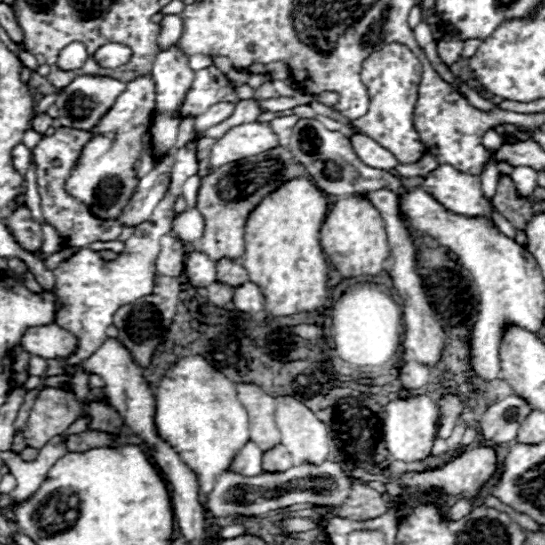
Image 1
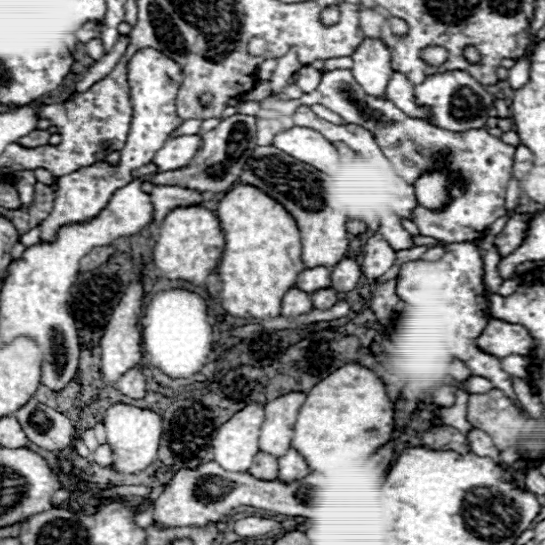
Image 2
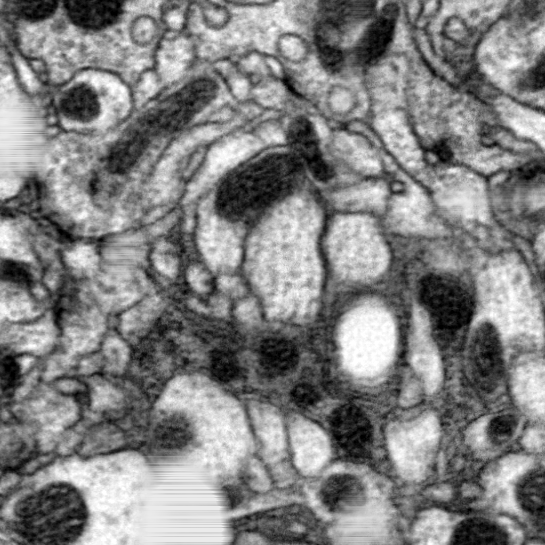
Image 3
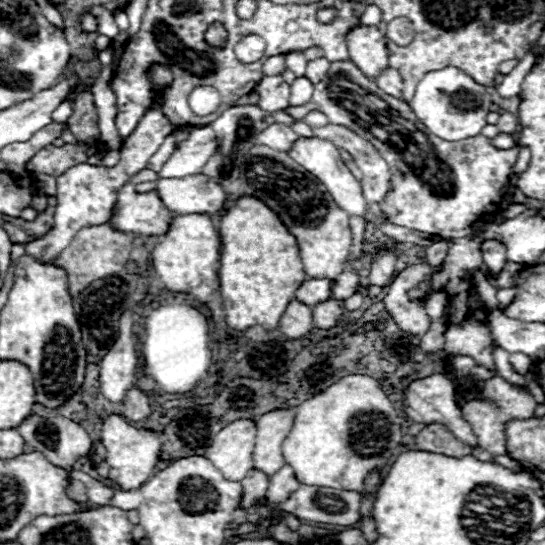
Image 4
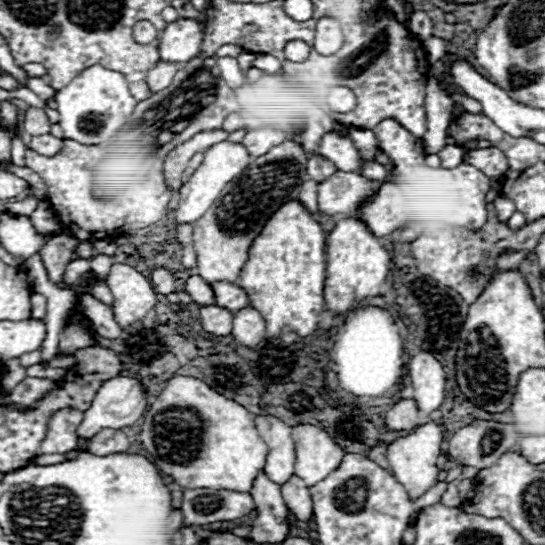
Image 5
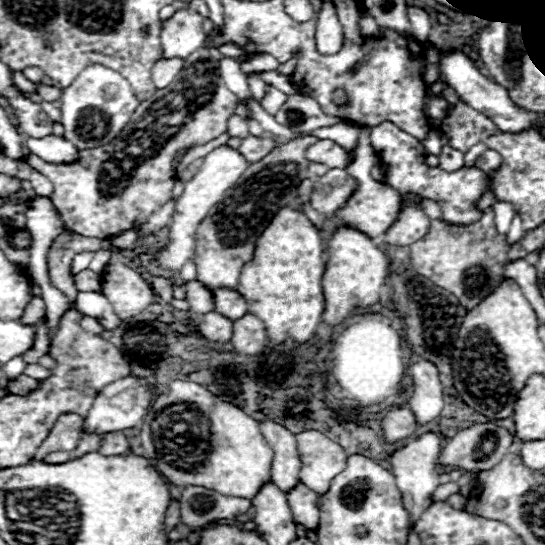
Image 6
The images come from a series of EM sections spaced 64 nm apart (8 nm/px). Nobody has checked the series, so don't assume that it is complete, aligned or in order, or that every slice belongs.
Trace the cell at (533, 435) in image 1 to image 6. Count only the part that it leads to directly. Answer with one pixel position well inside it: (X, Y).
(537, 455)

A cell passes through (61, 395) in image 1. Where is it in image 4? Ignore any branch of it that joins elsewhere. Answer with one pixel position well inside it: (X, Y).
(503, 402)

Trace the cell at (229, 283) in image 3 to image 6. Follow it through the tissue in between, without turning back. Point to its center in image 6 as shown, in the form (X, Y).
(228, 302)

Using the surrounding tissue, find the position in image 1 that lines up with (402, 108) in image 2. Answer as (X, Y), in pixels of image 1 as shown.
(142, 108)

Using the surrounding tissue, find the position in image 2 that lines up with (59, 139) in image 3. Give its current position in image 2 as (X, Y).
(485, 139)

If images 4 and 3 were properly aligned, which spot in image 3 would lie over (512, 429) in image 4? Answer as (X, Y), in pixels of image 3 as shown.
(32, 429)

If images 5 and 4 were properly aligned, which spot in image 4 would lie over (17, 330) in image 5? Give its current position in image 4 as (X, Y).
(527, 330)

